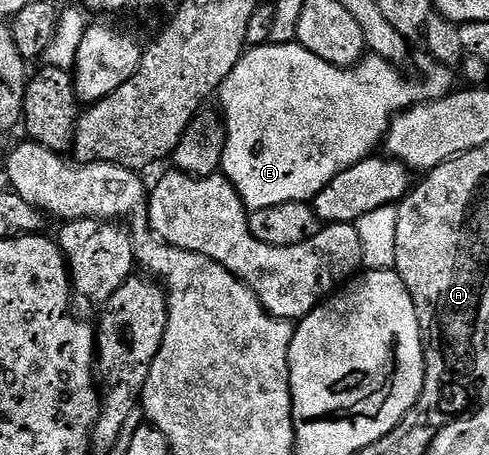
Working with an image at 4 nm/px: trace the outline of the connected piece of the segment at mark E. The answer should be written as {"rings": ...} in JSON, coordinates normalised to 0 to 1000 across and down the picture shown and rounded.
{"rings":[[[550,95],[509,105],[479,147],[479,156],[470,156],[470,165],[456,178],[446,198],[446,215],[450,213],[452,231],[448,231],[448,237],[454,242],[458,277],[466,290],[462,297],[462,332],[458,334],[454,378],[460,389],[470,393],[470,402],[487,420],[487,429],[499,440],[499,453],[509,464],[534,459],[536,455],[560,455],[577,446],[601,446],[603,442],[636,444],[638,435],[648,424],[661,420],[693,380],[708,376],[716,367],[724,367],[740,347],[763,343],[771,334],[769,316],[775,310],[779,316],[787,308],[793,277],[800,275],[802,259],[812,248],[824,248],[826,242],[840,240],[845,231],[865,224],[869,218],[890,218],[910,211],[926,193],[926,154],[898,138],[881,145],[885,152],[869,165],[867,180],[857,187],[851,178],[832,178],[818,163],[820,154],[804,143],[800,134],[767,121],[746,123],[718,147],[697,147],[667,138],[667,130],[650,130],[650,121],[626,112],[626,103],[618,103],[611,95],[595,95],[597,99],[564,97]]]}

